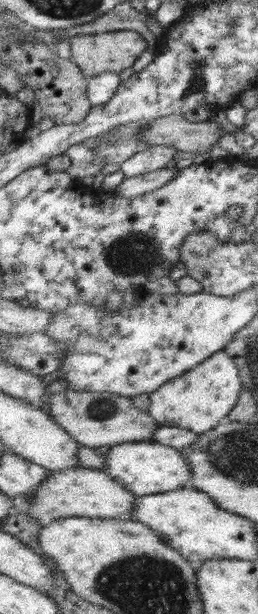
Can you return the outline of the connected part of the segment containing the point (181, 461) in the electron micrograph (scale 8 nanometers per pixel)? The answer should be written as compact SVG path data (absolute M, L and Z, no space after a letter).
M150 440L114 445L105 454L105 459L101 471L120 480L124 488L128 488L138 497L188 487L187 484L193 475L190 461L179 449Z

